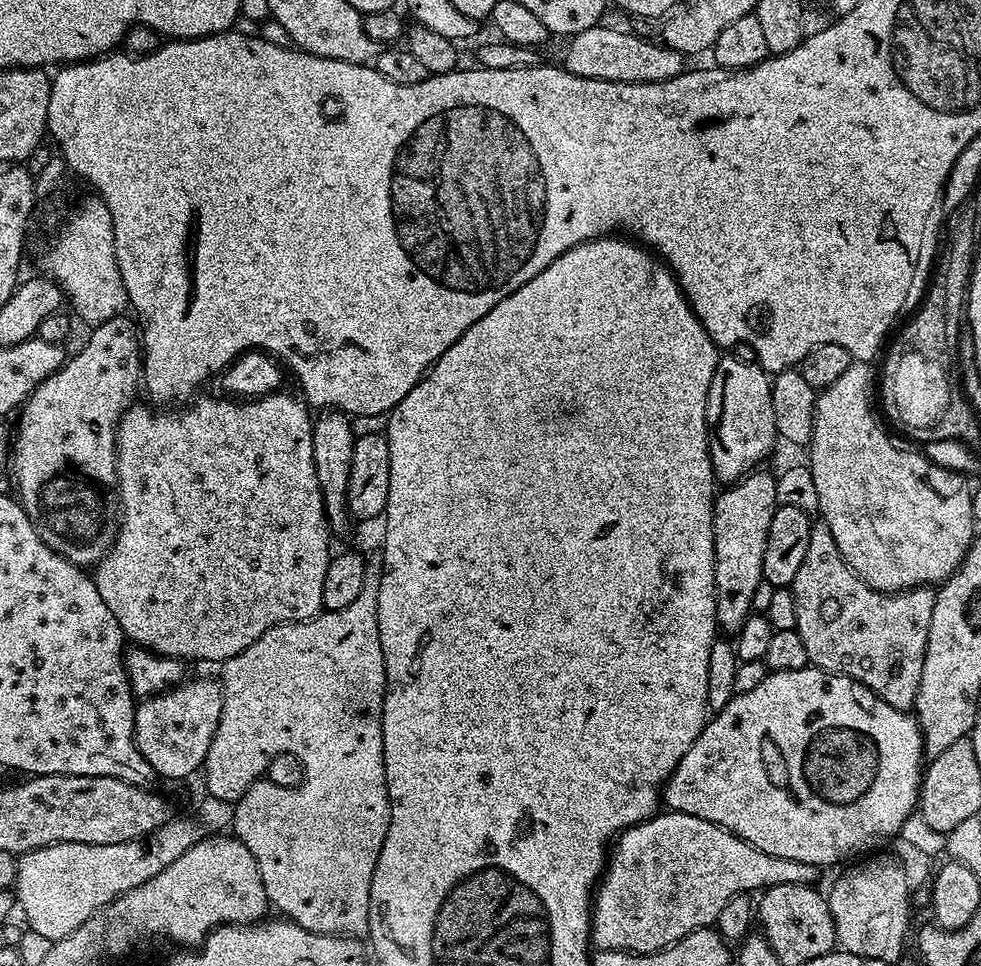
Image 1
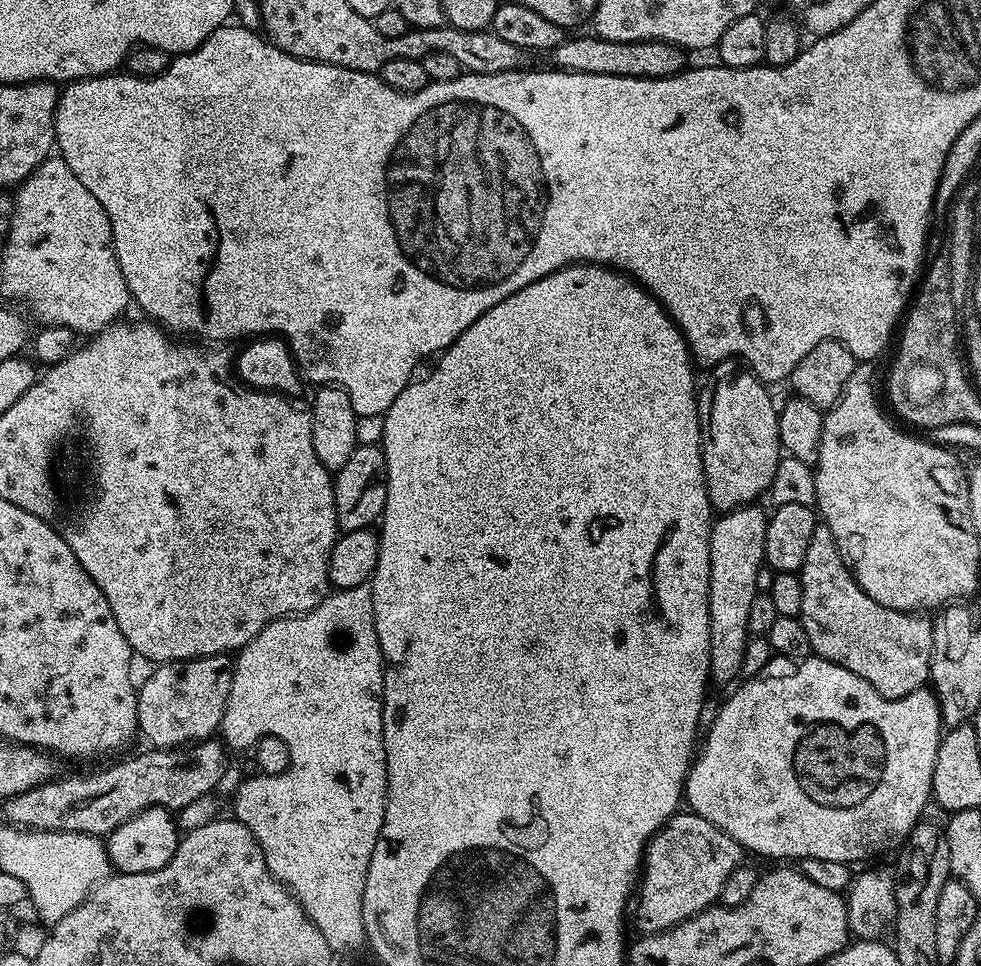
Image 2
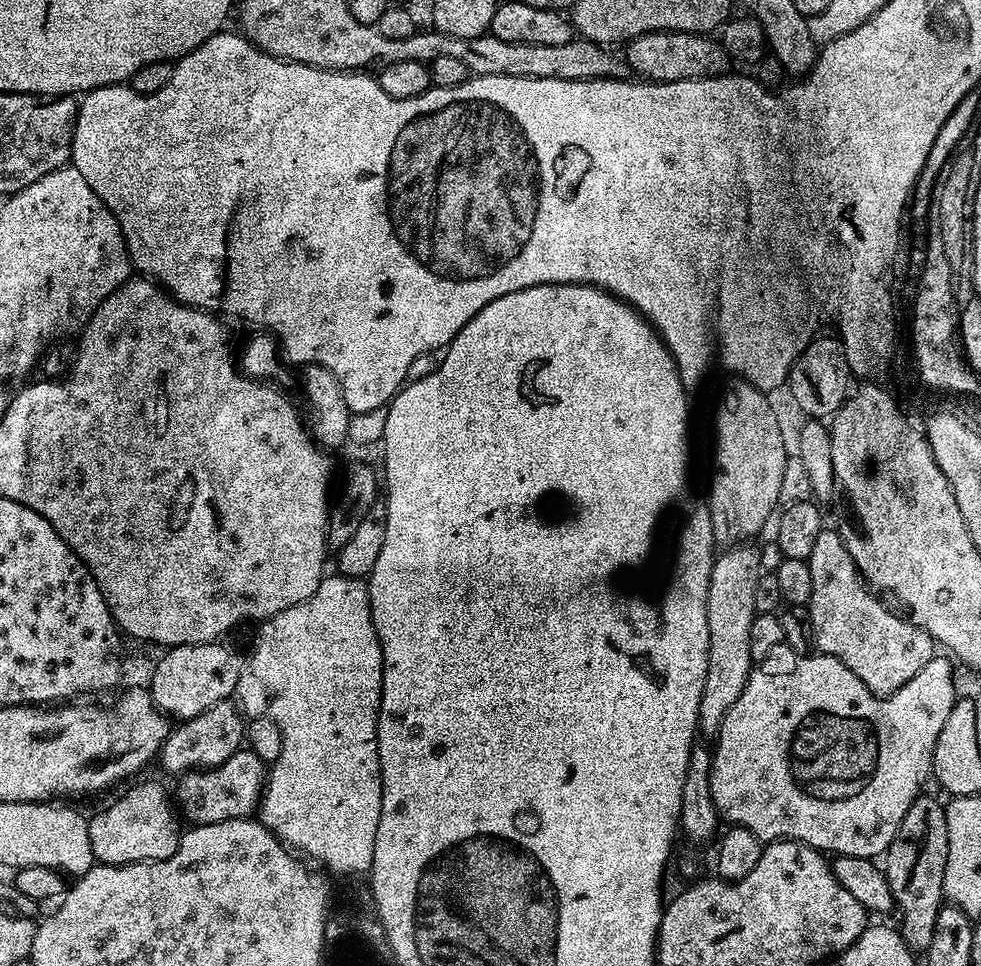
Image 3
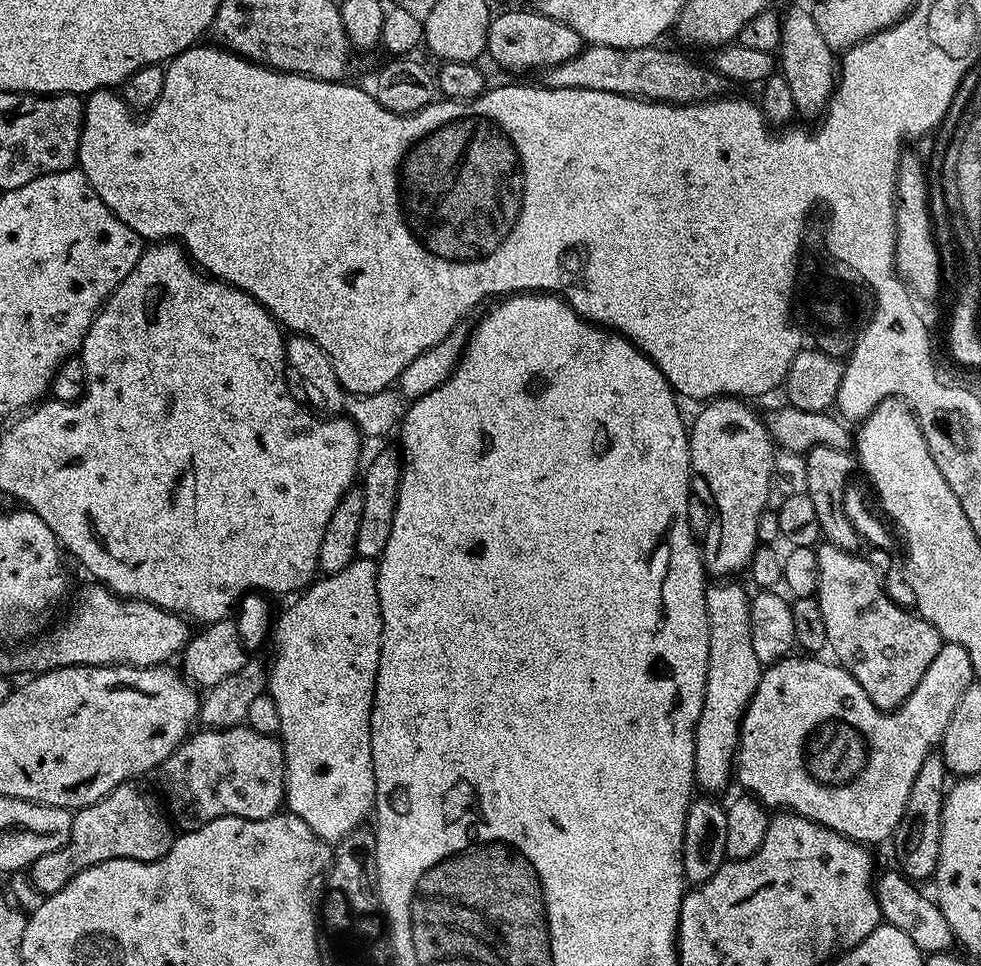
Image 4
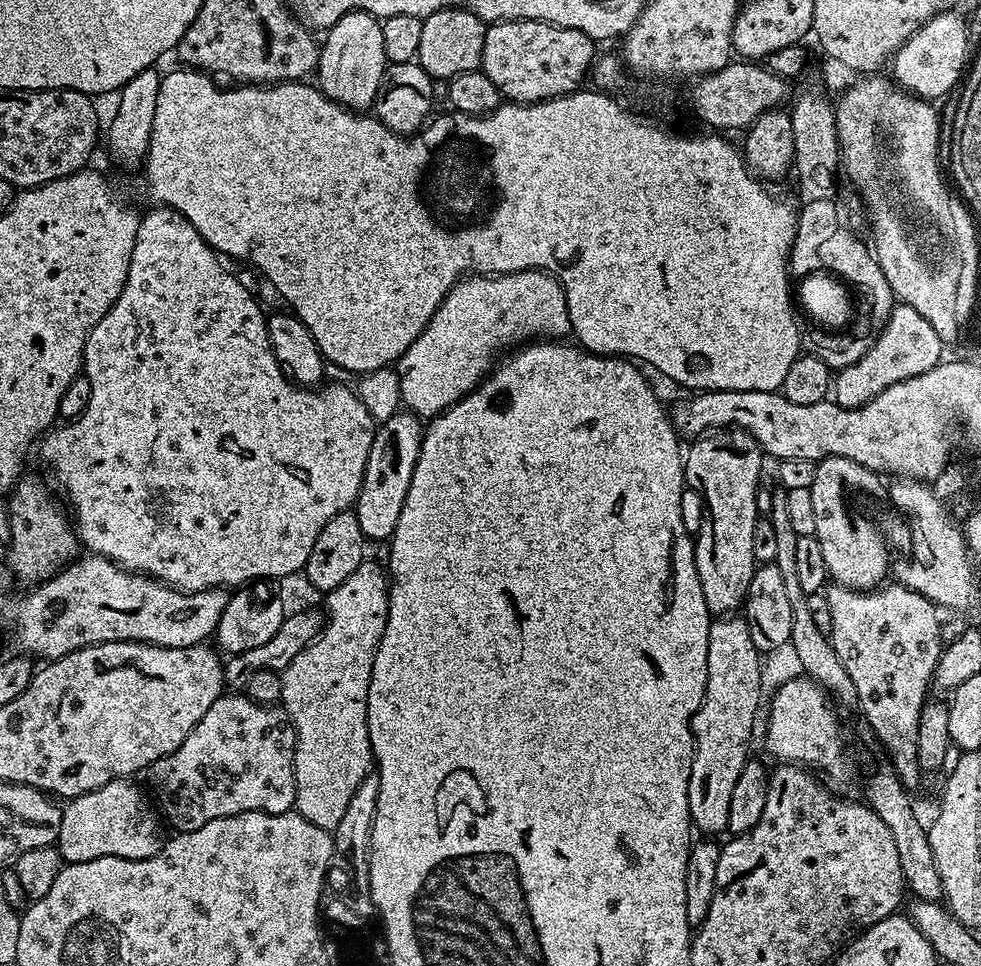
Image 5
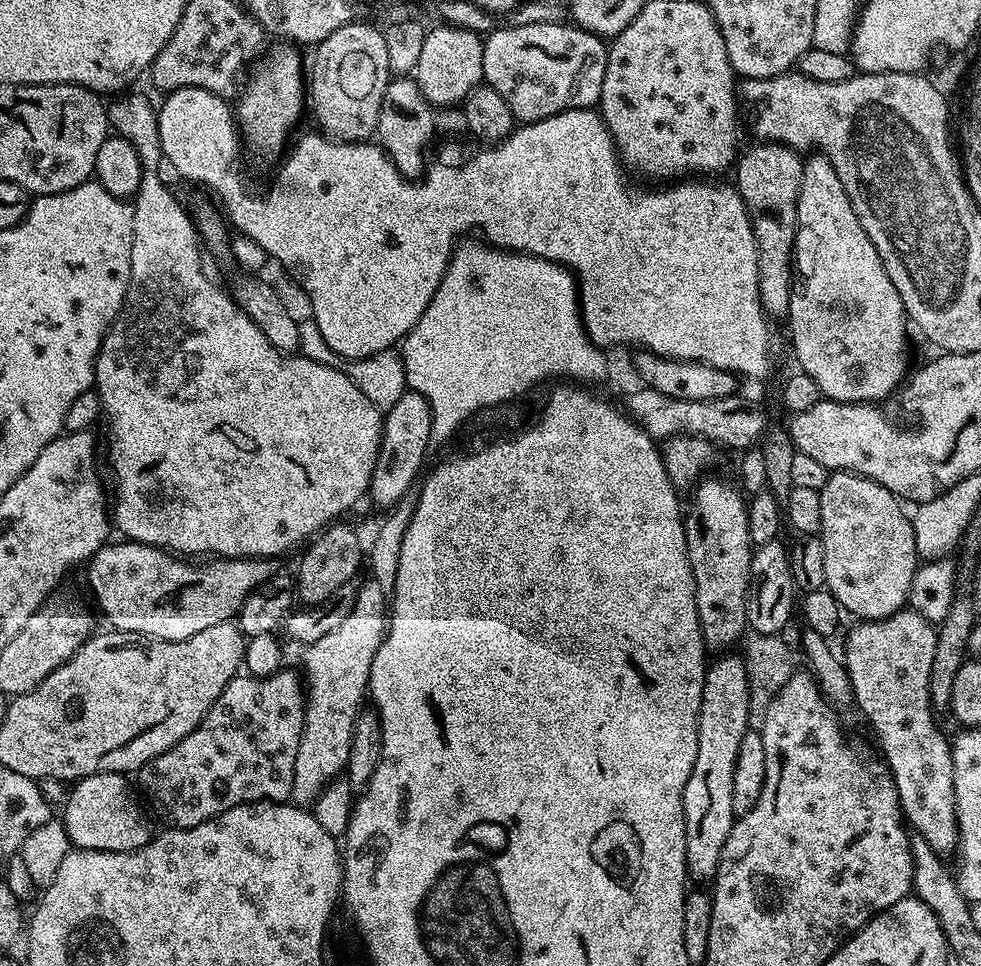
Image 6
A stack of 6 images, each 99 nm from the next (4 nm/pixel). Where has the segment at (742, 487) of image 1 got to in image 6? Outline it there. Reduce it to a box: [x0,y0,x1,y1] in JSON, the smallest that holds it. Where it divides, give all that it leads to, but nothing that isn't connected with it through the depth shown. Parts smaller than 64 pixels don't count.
[684,654,749,881]

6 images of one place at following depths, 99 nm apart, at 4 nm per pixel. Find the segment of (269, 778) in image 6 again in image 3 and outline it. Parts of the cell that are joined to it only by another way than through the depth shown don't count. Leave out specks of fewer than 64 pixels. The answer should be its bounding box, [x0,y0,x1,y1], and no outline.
[174,750,266,825]

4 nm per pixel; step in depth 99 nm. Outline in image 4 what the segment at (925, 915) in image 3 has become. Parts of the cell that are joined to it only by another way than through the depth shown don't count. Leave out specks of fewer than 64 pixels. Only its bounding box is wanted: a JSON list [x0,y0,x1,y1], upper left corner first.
[896,752,948,879]

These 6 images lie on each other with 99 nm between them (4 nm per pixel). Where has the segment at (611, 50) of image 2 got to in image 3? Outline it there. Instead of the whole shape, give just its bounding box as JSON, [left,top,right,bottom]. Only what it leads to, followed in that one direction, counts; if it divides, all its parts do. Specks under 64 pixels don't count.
[625,32,730,83]

